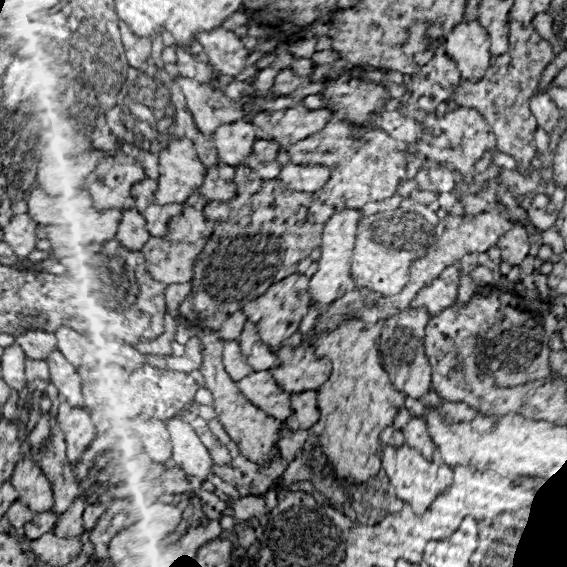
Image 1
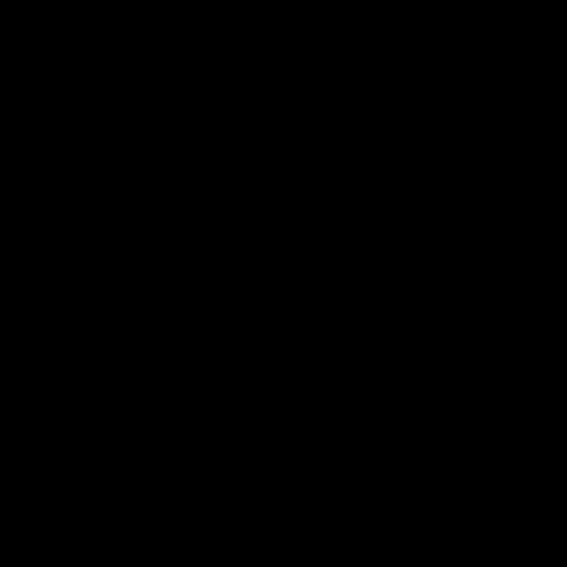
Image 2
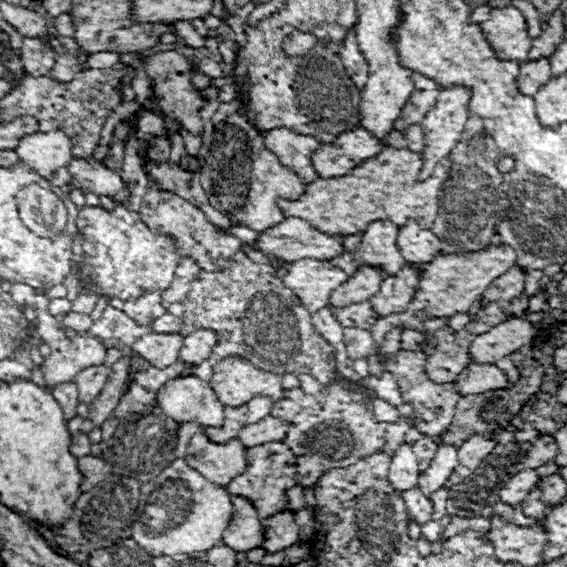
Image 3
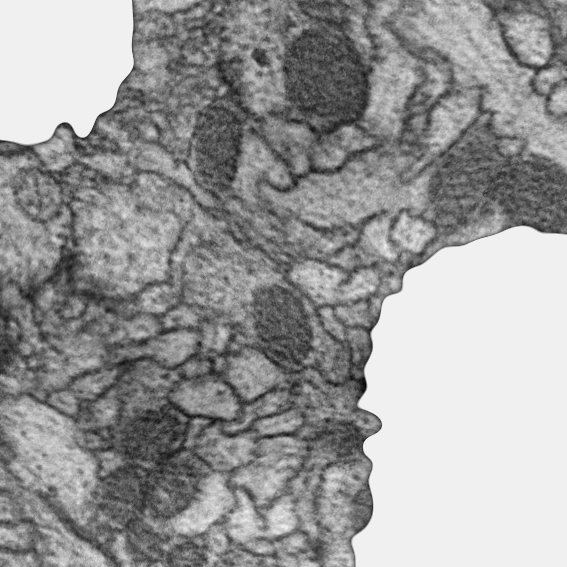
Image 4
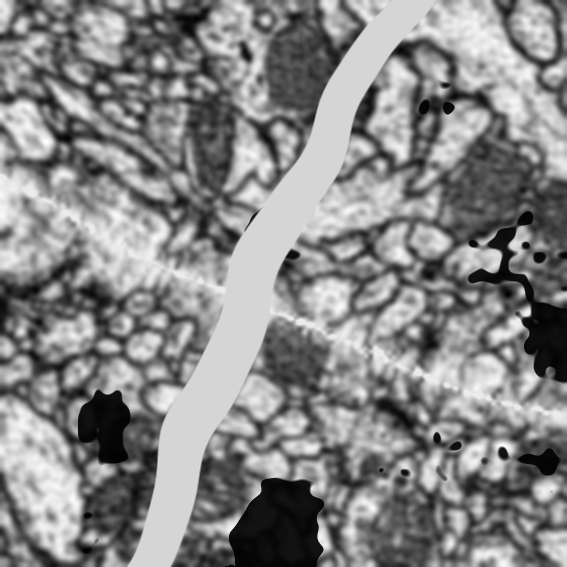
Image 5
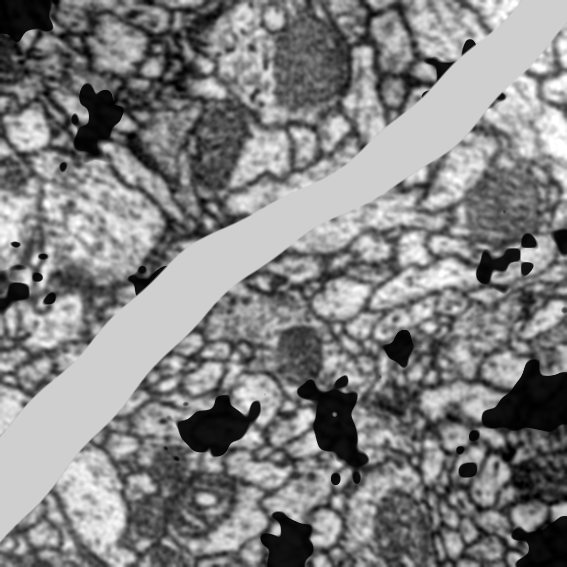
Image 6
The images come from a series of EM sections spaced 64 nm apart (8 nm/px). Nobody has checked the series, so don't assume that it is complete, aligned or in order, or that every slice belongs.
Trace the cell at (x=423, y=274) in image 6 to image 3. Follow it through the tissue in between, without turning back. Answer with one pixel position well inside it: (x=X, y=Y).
(x=366, y=282)

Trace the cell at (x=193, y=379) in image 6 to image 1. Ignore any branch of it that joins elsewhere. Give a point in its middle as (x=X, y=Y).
(x=233, y=140)

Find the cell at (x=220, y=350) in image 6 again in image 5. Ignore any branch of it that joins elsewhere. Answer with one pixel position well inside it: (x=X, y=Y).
(x=158, y=321)

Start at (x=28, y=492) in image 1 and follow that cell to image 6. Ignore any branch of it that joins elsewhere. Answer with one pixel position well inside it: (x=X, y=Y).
(x=527, y=517)

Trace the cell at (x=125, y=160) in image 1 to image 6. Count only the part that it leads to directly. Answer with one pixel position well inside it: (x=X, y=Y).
(x=272, y=473)

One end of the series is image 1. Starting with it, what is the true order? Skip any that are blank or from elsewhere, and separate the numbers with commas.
1, 3, 4, 5, 6

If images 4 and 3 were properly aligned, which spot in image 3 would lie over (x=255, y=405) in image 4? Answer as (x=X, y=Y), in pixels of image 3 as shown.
(x=241, y=412)

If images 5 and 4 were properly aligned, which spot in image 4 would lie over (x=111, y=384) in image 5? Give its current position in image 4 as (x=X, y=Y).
(x=140, y=387)

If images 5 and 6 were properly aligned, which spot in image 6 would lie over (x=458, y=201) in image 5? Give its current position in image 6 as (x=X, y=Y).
(x=475, y=220)

